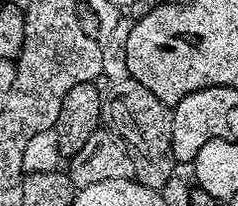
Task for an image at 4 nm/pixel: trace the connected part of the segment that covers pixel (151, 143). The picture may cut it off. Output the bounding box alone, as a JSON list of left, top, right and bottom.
[104,77,176,189]

